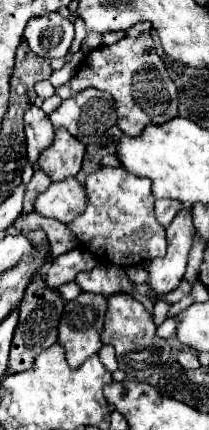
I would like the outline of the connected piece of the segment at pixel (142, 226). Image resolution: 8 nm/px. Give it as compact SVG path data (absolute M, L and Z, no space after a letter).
M99 168L87 176L87 208L75 218L69 230L79 238L81 246L87 248L99 262L115 266L133 266L157 256L165 256L165 228L157 222L153 212L155 196L151 192L151 180L135 176L125 168Z

